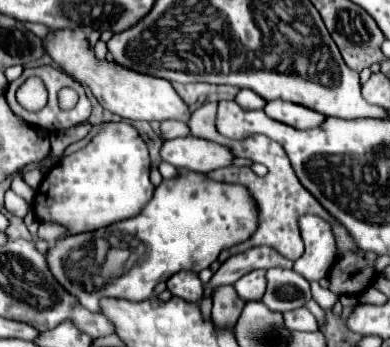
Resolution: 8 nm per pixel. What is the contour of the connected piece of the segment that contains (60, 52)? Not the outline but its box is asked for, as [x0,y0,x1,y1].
[47,32,191,124]

